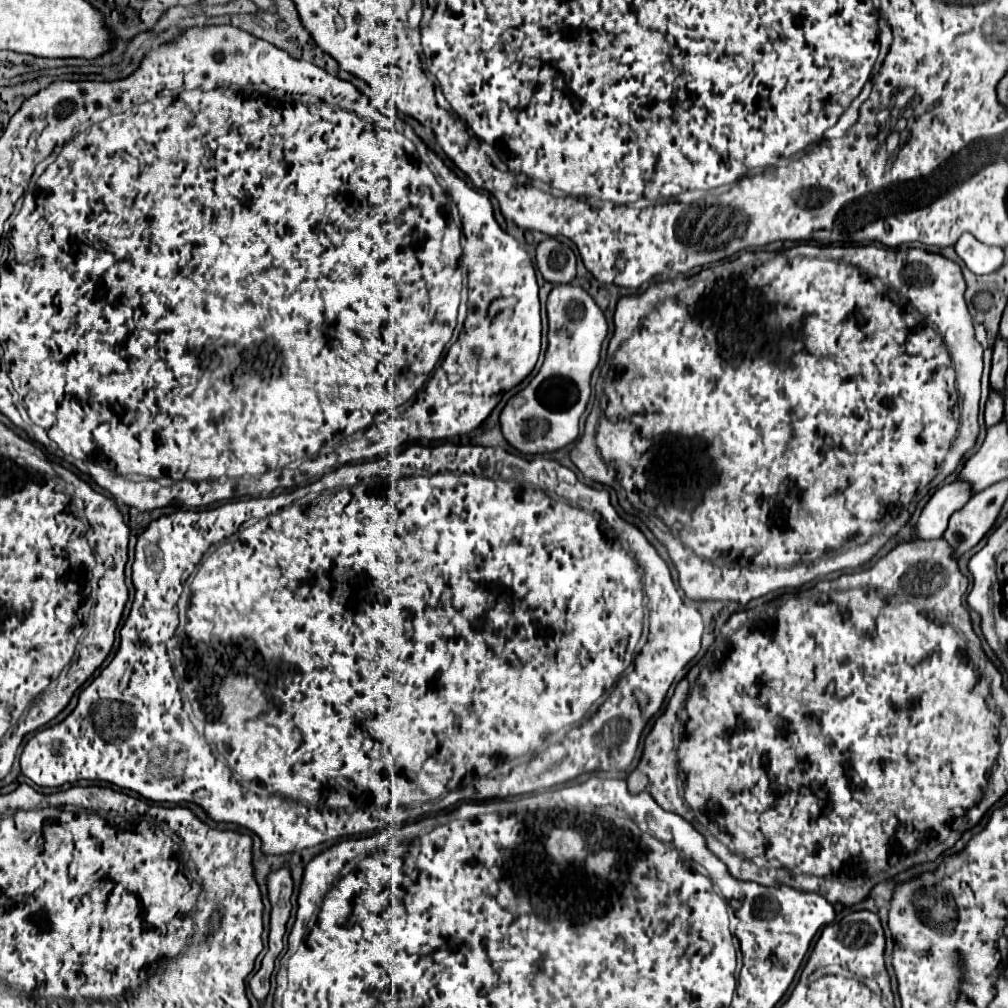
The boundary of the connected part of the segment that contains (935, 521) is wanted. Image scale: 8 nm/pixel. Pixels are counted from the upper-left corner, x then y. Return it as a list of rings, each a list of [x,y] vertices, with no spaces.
[[[949,483],[943,485],[933,493],[929,503],[925,505],[921,517],[917,519],[917,525],[913,527],[913,541],[931,541],[941,539],[949,517],[961,509],[969,501],[971,493],[965,483]]]

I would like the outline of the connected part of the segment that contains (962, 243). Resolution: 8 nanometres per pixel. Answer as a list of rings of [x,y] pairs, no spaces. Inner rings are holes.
[[[963,233],[963,237],[955,243],[955,253],[963,259],[969,271],[975,275],[995,273],[1003,267],[1005,253],[999,247],[989,247],[979,243],[971,233]]]

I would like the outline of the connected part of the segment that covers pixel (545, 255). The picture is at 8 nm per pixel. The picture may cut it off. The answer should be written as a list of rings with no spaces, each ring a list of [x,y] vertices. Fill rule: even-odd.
[[[545,239],[537,247],[537,269],[553,285],[571,283],[577,275],[575,253],[557,239]]]

